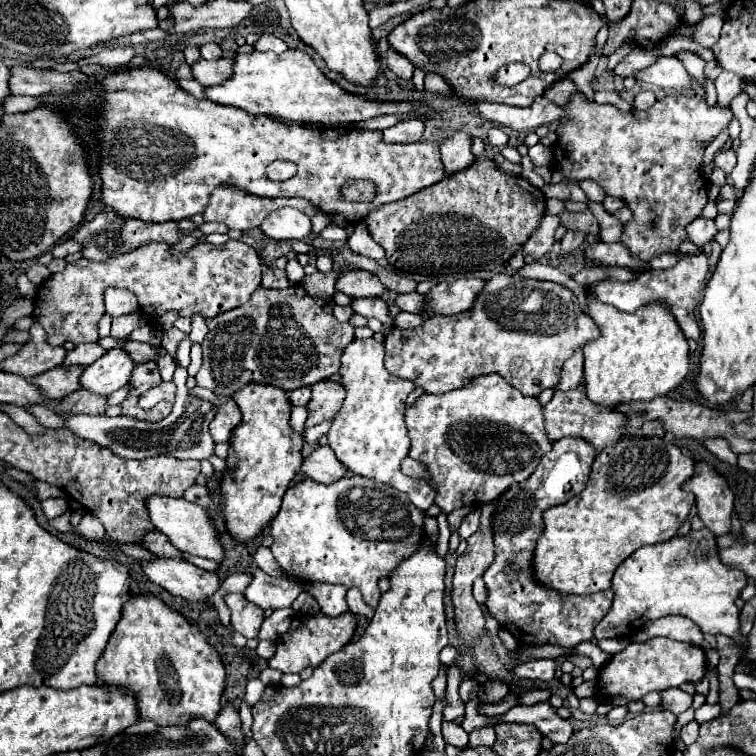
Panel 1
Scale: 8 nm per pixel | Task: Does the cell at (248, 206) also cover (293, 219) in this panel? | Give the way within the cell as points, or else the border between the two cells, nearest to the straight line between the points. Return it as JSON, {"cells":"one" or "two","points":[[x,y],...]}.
{"cells":"two","points":[[260,228],[264,219],[272,211],[282,207],[299,209],[311,218]]}

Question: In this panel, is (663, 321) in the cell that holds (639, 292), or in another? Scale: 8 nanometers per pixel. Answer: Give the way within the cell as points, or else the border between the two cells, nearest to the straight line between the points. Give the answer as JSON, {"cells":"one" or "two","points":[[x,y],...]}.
{"cells":"two","points":[[631,313],[637,311],[641,306],[649,305],[653,302],[661,302],[661,304],[666,304],[667,308],[670,308],[682,329]]}

